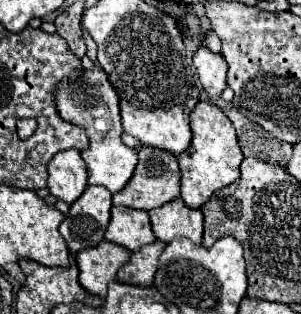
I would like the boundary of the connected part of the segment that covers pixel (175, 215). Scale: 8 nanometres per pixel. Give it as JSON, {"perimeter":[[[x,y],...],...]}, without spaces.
{"perimeter":[[[180,197],[158,209],[150,209],[148,215],[156,239],[168,243],[174,237],[186,237],[202,243],[202,211],[186,207]]]}

